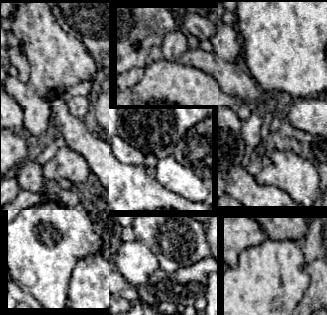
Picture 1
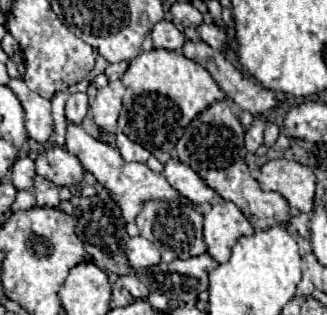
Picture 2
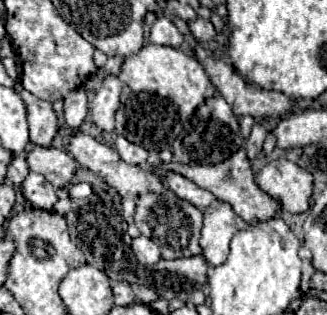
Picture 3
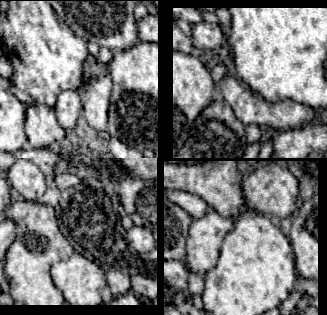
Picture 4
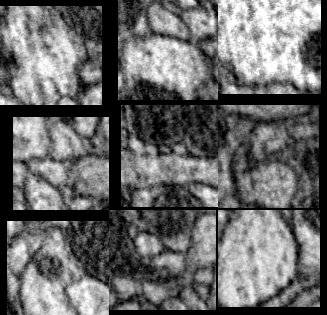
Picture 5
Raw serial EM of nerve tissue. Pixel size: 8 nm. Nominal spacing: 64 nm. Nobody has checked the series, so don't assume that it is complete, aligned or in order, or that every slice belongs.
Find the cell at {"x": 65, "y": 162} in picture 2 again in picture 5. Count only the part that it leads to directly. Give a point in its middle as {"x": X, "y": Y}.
{"x": 54, "y": 172}

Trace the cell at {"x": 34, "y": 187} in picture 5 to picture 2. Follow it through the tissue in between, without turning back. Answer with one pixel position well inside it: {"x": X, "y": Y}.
{"x": 46, "y": 193}

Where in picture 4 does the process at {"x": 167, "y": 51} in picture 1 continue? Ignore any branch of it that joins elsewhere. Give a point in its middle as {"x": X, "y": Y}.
{"x": 151, "y": 29}

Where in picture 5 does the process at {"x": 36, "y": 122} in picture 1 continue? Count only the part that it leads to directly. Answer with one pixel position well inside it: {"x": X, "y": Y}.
{"x": 66, "y": 145}

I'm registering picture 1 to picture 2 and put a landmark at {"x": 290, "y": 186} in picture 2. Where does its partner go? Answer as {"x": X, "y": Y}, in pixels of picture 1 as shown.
{"x": 290, "y": 182}

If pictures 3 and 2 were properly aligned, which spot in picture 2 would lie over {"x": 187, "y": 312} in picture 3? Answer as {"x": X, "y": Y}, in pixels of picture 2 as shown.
{"x": 187, "y": 312}

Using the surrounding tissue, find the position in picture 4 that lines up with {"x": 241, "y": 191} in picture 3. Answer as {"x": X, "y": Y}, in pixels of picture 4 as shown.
{"x": 231, "y": 194}

